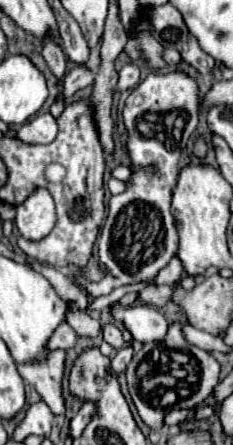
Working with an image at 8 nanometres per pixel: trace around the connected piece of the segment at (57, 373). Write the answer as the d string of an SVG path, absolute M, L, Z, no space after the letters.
M63 349L51 351L43 363L17 365L17 369L23 381L35 387L35 391L41 395L41 399L49 405L49 409L55 415L65 413L65 399L63 399L63 389L61 389L63 373L65 373L65 351Z

